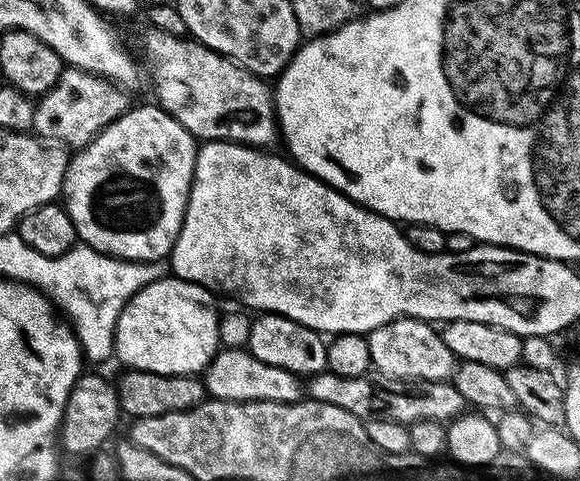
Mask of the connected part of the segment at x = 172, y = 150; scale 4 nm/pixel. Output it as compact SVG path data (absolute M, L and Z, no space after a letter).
M158 104L132 105L90 143L76 149L63 177L62 205L73 220L80 243L129 262L158 262L171 253L183 227L187 197L195 175L197 140Z

